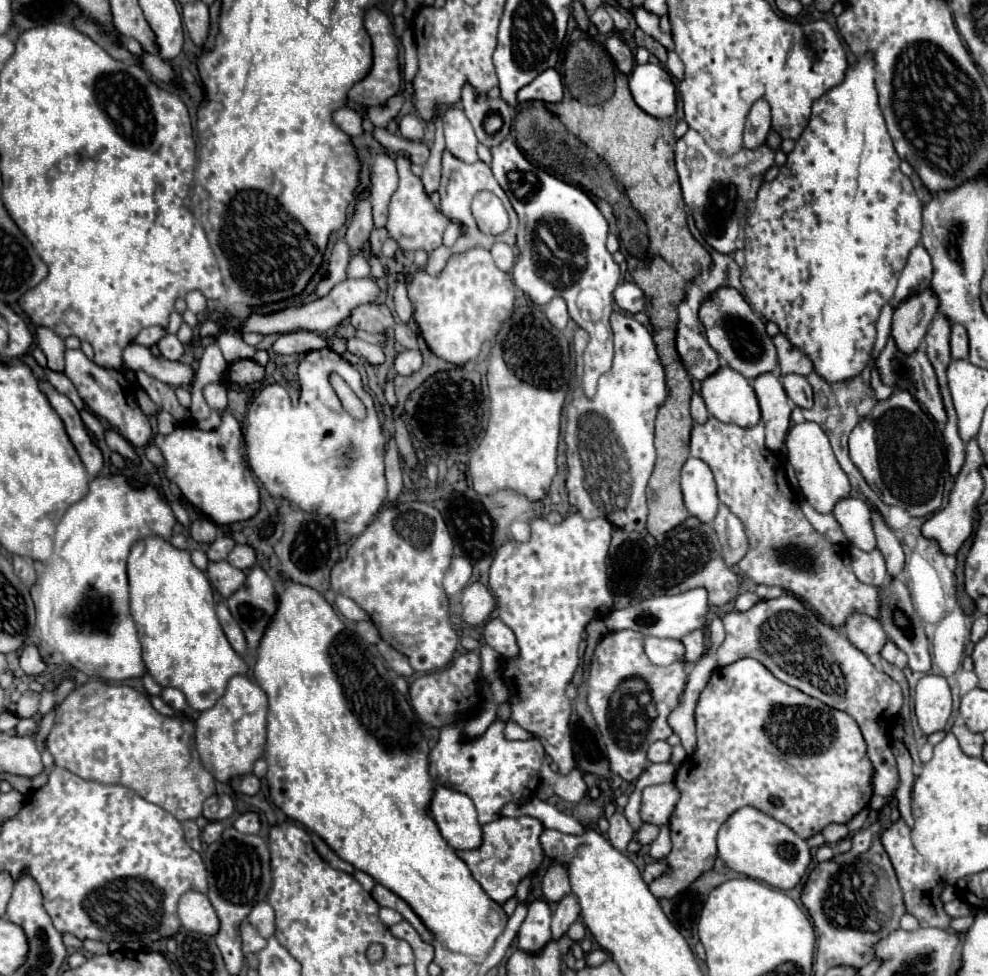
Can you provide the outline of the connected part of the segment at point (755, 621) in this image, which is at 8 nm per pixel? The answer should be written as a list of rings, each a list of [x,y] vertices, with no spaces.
[[[791,593],[759,601],[745,613],[727,613],[723,625],[727,637],[717,649],[721,667],[743,657],[753,657],[783,683],[797,687],[833,709],[849,713],[863,733],[867,757],[873,763],[873,795],[889,797],[895,793],[899,787],[899,773],[889,747],[891,735],[887,733],[891,733],[895,713],[899,713],[903,705],[902,690],[897,681],[887,673],[881,673],[865,653],[853,647],[841,629],[819,621],[819,617]]]

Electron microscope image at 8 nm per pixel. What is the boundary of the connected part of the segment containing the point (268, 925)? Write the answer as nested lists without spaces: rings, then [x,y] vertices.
[[[261,901],[261,903],[257,903],[257,905],[253,907],[253,911],[249,913],[247,921],[267,939],[267,937],[271,937],[271,935],[275,933],[273,917],[275,917],[273,907],[271,907],[267,901]]]

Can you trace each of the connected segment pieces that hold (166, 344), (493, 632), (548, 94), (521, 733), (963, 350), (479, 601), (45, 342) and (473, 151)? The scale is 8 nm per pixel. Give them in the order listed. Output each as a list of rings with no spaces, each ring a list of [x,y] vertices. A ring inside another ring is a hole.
[[[169,333],[165,335],[161,341],[159,341],[159,351],[165,359],[171,359],[171,361],[179,361],[185,353],[185,345],[177,339],[177,335]]]
[[[499,617],[487,621],[485,631],[483,631],[483,639],[489,647],[493,647],[503,657],[515,657],[517,655],[515,635]]]
[[[555,69],[543,71],[537,79],[533,79],[529,85],[525,85],[517,93],[517,101],[547,101],[547,103],[557,103],[563,99],[563,83],[561,75]]]
[[[507,721],[507,723],[505,723],[505,731],[503,731],[503,733],[505,733],[505,737],[507,737],[507,739],[529,739],[529,737],[533,737],[533,735],[531,735],[531,733],[527,733],[525,729],[521,729],[515,721]]]
[[[953,323],[951,327],[951,357],[953,359],[967,359],[969,355],[969,337],[963,325]]]
[[[471,583],[461,593],[461,605],[463,605],[463,621],[467,625],[481,625],[485,623],[485,619],[489,619],[495,607],[495,599],[485,585]]]
[[[37,327],[35,331],[35,339],[37,339],[37,345],[41,347],[41,351],[47,355],[47,363],[53,371],[63,371],[63,353],[65,353],[65,345],[63,345],[63,339],[57,337],[57,333],[53,333],[51,329],[45,329],[45,327]]]
[[[449,107],[443,113],[443,129],[445,129],[445,141],[447,149],[461,161],[473,163],[477,161],[477,137],[475,131],[465,117],[463,109]]]

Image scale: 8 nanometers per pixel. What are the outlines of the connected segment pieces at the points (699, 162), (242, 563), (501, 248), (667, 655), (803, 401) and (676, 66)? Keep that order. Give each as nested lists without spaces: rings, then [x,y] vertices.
[[[689,129],[677,141],[675,163],[677,163],[677,173],[681,179],[685,205],[691,209],[691,215],[703,239],[715,251],[729,255],[741,247],[737,241],[739,225],[751,211],[751,205],[757,197],[757,189],[763,183],[763,175],[773,165],[773,155],[775,153],[767,145],[761,145],[757,149],[743,147],[741,151],[733,155],[717,153],[715,149],[709,149],[707,141],[695,129]]]
[[[235,545],[235,549],[229,553],[227,561],[237,569],[249,569],[255,565],[255,551],[249,545]]]
[[[497,241],[493,247],[491,247],[491,255],[493,255],[493,261],[495,265],[501,269],[501,271],[511,271],[513,269],[513,263],[515,263],[515,253],[509,245]]]
[[[645,637],[645,653],[649,661],[653,661],[655,665],[671,665],[675,661],[681,661],[683,645],[681,641],[673,641],[673,639]]]
[[[783,375],[781,377],[781,383],[783,383],[783,387],[785,387],[785,393],[787,393],[787,397],[797,405],[797,407],[801,407],[801,409],[809,409],[809,393],[807,393],[807,389],[809,389],[809,385],[807,385],[807,379],[805,377],[801,377],[801,375]]]
[[[669,51],[669,61],[667,61],[667,69],[677,77],[677,79],[683,79],[683,61],[679,59],[679,55],[675,51]]]

